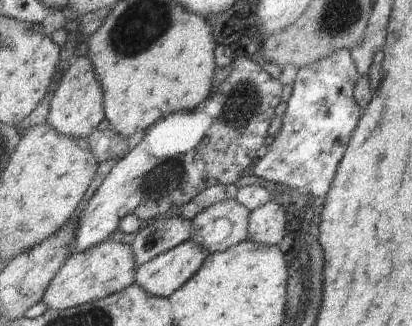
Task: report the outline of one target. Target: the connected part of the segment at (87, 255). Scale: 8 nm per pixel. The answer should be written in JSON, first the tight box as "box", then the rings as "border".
{"box":[44,237,138,310],"border":[[[116,237],[111,238],[92,249],[72,255],[49,286],[44,302],[49,310],[67,310],[105,299],[136,284],[138,268],[132,246],[117,241]]]}

